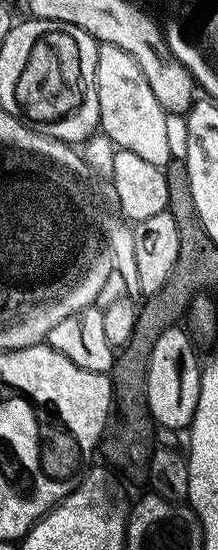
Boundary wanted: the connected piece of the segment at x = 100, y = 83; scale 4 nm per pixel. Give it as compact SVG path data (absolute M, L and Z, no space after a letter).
M98 45L95 80L99 92L100 133L109 137L116 149L135 152L135 156L162 168L168 166L171 147L167 145L167 112L155 100L155 92L151 92L151 84L147 84L147 76L143 76L139 64L123 48Z

